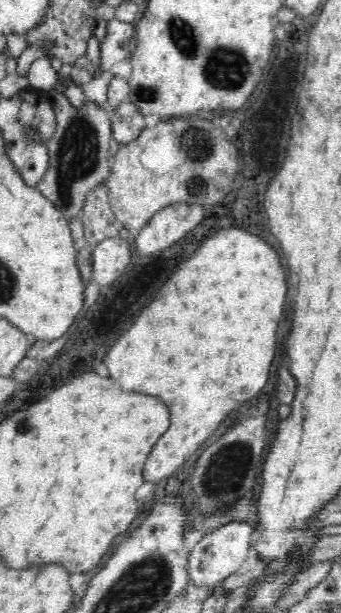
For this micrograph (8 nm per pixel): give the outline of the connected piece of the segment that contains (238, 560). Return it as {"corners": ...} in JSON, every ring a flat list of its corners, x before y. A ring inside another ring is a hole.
{"corners":[[229,523,217,531,203,537,190,553,187,571,192,585,199,587,219,588,221,582,235,573,243,563,251,549,252,526,248,523]]}

